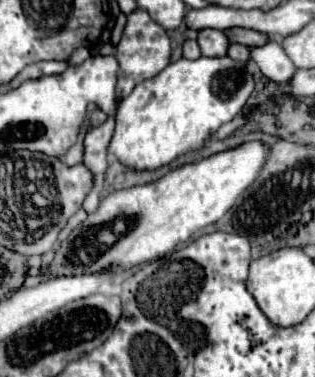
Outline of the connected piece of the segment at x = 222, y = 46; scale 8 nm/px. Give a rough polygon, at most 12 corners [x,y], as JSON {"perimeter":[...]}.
{"perimeter":[[201,30],[203,56],[227,56],[229,38],[223,30]]}

